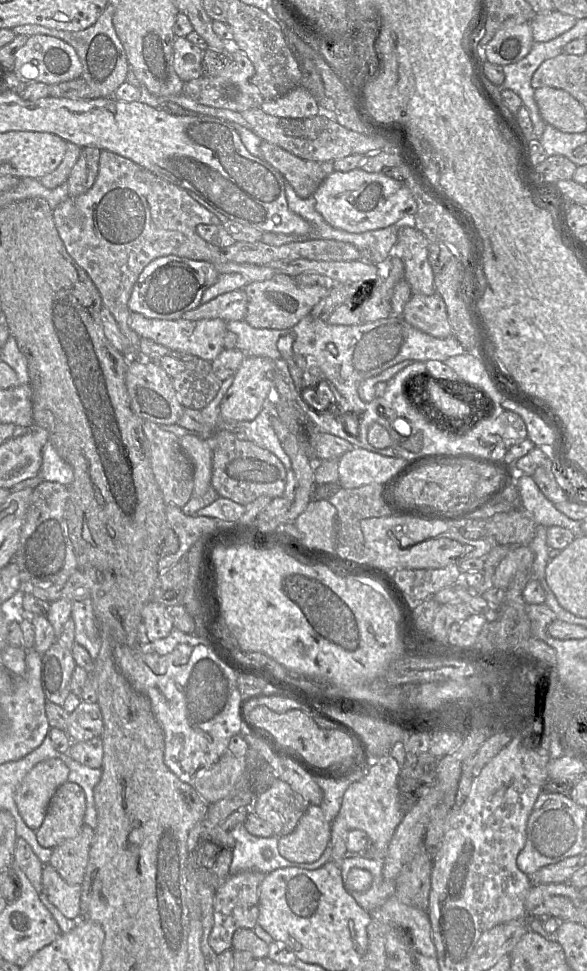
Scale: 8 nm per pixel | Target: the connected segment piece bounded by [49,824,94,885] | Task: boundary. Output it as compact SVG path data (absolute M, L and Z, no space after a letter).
M84 824L80 833L52 850L49 864L71 885L81 885L94 840L94 829Z

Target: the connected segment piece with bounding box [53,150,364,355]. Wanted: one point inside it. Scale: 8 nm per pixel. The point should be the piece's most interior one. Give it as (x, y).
(129, 217)

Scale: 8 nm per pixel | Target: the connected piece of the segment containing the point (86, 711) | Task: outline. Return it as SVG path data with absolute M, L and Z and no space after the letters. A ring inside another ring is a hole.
M81 702L69 714L66 733L72 742L83 742L94 737L101 737L103 721L97 703Z

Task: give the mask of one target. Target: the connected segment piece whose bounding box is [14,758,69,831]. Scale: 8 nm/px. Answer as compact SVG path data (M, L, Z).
M58 758L35 765L22 779L14 793L14 800L25 824L37 831L41 826L48 803L54 792L68 781L69 768Z

